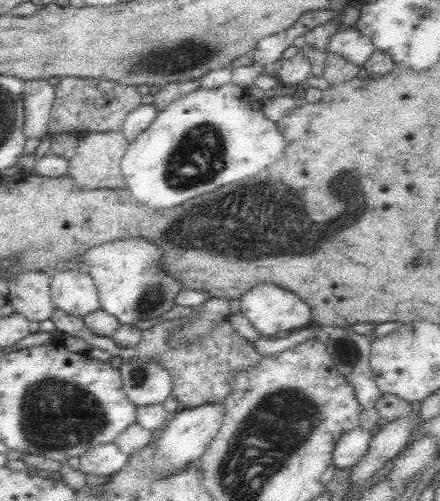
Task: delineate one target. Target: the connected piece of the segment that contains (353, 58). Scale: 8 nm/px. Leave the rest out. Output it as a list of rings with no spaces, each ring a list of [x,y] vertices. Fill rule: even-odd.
[[[356,28],[339,29],[329,39],[326,48],[326,52],[337,52],[356,66],[362,66],[375,51],[375,47]]]

